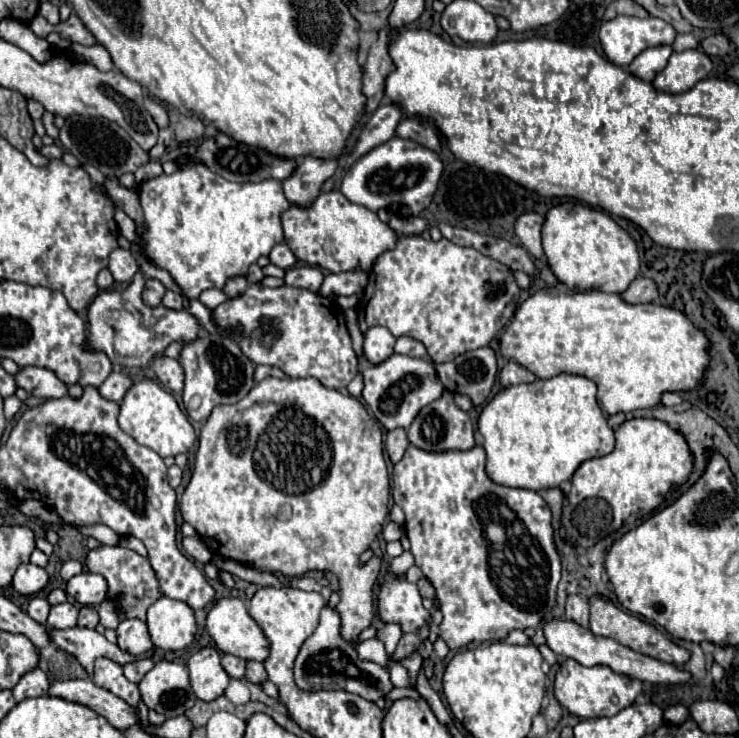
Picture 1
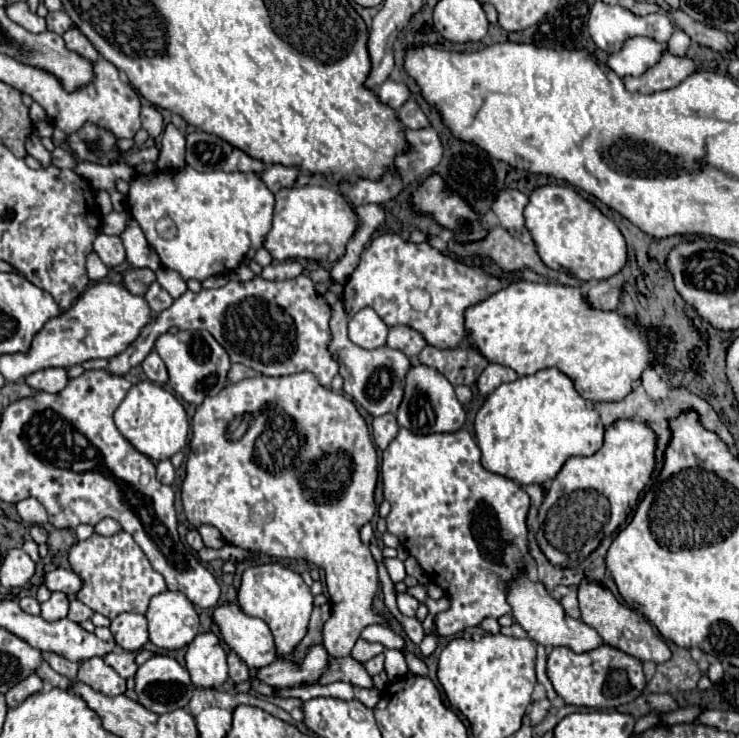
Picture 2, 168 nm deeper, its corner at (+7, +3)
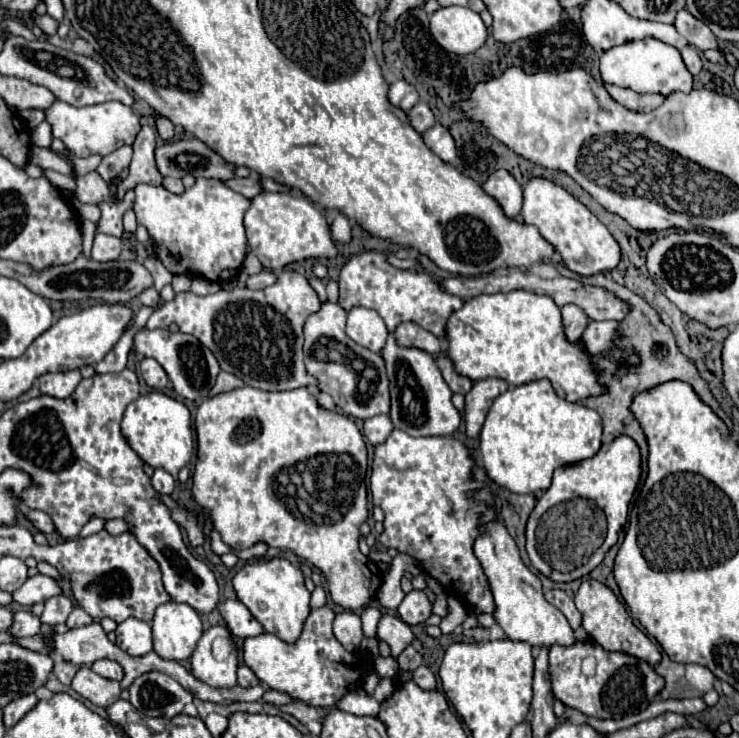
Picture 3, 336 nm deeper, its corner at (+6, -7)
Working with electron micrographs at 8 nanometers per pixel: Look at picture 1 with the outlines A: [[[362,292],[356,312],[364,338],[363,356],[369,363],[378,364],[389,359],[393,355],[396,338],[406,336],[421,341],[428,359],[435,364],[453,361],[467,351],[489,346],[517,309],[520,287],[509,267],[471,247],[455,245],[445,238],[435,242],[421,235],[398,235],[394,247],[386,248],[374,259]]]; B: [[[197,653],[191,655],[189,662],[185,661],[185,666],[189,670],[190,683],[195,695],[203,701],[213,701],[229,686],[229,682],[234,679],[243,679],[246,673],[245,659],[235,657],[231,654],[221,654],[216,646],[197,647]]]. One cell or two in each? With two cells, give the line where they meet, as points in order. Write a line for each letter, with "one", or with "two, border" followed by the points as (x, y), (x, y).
A: two, border (363, 334), (374, 324), (381, 324), (395, 338)
B: two, border (221, 654), (220, 665), (232, 679)

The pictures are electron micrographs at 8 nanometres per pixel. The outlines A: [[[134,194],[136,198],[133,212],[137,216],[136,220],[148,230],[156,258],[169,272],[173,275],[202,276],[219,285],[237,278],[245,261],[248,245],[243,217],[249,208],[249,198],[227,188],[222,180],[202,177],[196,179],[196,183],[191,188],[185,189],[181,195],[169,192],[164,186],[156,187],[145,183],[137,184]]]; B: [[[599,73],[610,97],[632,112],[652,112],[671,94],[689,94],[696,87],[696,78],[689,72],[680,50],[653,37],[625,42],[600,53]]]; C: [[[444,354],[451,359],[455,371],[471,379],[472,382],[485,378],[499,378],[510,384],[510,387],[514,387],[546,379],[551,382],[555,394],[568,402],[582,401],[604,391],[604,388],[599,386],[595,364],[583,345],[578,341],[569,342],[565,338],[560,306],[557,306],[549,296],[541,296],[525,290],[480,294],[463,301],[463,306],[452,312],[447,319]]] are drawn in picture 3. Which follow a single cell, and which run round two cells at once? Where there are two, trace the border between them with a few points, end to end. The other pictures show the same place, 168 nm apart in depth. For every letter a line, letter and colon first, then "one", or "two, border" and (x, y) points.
A: one
B: two, border (602, 83), (613, 83), (622, 87), (629, 87), (639, 93), (659, 93), (665, 98)
C: one

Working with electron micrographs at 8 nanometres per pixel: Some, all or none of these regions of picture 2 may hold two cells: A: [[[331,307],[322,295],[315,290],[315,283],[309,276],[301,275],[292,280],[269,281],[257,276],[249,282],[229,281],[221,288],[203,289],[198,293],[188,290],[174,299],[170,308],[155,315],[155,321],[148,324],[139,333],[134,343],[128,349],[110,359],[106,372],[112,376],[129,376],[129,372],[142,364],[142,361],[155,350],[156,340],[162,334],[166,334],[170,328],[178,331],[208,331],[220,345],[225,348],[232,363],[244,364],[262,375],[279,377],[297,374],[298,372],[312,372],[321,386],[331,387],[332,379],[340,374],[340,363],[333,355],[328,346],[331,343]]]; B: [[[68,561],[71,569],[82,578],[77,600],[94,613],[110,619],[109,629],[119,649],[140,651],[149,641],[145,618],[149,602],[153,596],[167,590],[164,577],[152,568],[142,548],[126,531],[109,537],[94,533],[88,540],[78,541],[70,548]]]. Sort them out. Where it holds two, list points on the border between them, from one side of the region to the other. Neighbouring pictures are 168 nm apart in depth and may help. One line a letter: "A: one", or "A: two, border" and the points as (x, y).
A: one
B: two, border (144, 615), (135, 611), (123, 611), (110, 620)

